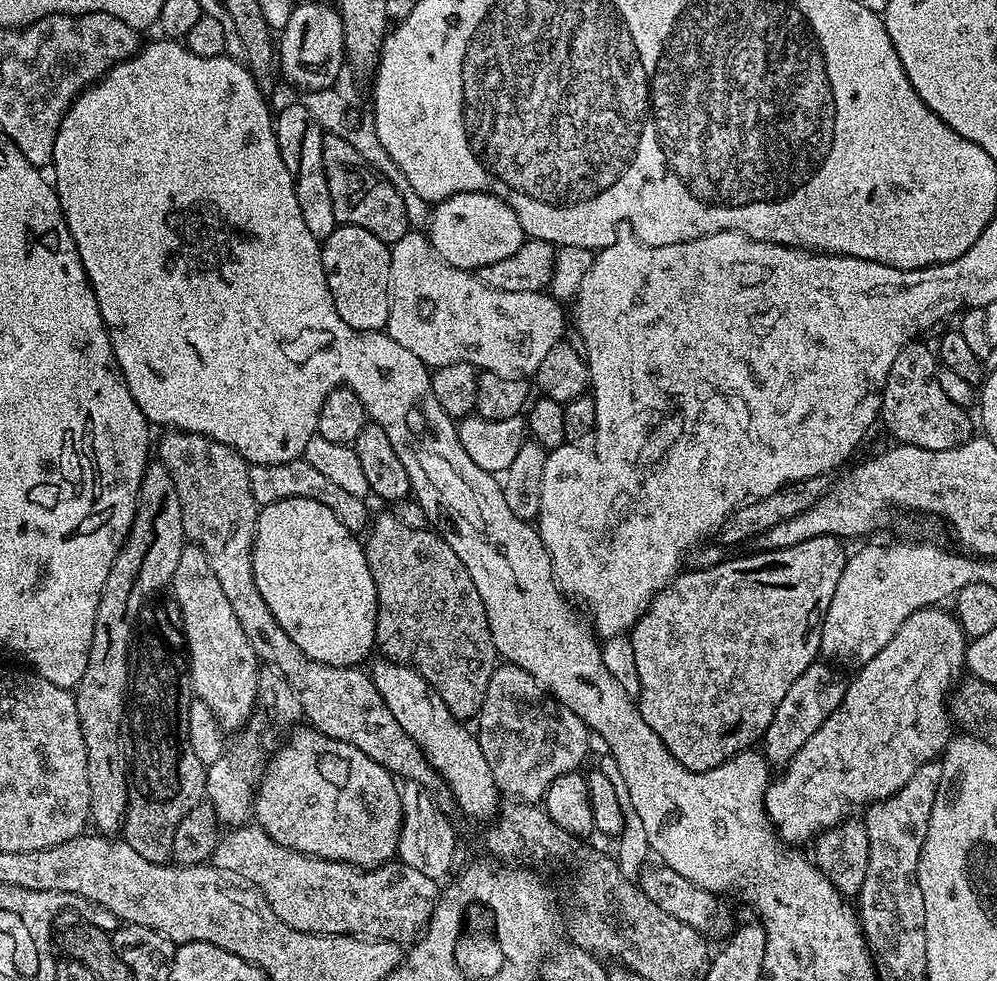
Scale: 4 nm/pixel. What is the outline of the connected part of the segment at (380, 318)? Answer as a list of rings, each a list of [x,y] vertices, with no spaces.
[[[341,224],[332,231],[330,238],[322,242],[320,253],[322,266],[326,270],[326,282],[330,286],[330,294],[342,322],[367,332],[387,329],[392,257],[389,245],[370,234],[370,230],[362,230],[362,226]]]

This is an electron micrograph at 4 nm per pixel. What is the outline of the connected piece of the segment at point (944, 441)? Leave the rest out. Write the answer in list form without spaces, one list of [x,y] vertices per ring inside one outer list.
[[[913,342],[898,350],[894,366],[890,366],[883,398],[880,400],[881,423],[896,444],[909,444],[926,450],[946,450],[973,439],[972,420],[962,406],[950,402],[942,390],[937,353],[921,342]]]

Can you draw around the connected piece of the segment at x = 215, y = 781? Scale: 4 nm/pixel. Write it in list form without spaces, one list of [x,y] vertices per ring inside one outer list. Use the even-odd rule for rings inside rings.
[[[253,719],[250,729],[253,732],[245,731],[242,742],[236,745],[233,750],[225,751],[218,762],[207,765],[206,768],[206,796],[213,808],[216,810],[216,819],[224,826],[244,826],[249,823],[250,817],[254,812],[254,801],[256,789],[260,782],[260,777],[264,774],[264,769],[269,761],[263,746],[263,732],[265,722]],[[248,732],[248,733],[247,733]],[[230,824],[230,825],[227,825]]]

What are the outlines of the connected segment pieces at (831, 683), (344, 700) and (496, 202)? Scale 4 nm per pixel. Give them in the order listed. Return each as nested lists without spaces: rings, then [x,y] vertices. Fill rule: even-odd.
[[[817,662],[802,670],[794,686],[786,690],[786,698],[778,702],[778,710],[774,710],[774,718],[762,737],[762,751],[769,765],[788,765],[796,751],[806,746],[806,742],[820,729],[822,722],[826,722],[826,718],[830,718],[830,714],[834,714],[834,710],[838,710],[838,706],[844,701],[848,680],[831,666],[833,665],[828,662]]]
[[[168,430],[160,440],[159,463],[170,470],[170,478],[174,478],[174,486],[178,490],[178,498],[182,502],[182,522],[184,523],[184,535],[195,547],[200,548],[210,558],[210,566],[214,566],[214,574],[218,574],[218,583],[222,585],[226,599],[234,610],[250,646],[254,646],[257,657],[265,664],[273,664],[286,674],[290,686],[296,691],[300,699],[300,707],[303,715],[309,716],[314,727],[342,742],[350,742],[358,746],[374,762],[378,762],[387,772],[404,782],[411,782],[428,789],[436,798],[436,805],[449,819],[455,819],[459,815],[457,800],[449,788],[447,780],[437,772],[435,766],[426,759],[424,752],[416,745],[416,740],[398,726],[398,718],[390,714],[390,706],[382,698],[378,686],[374,686],[371,675],[363,667],[339,668],[323,664],[307,656],[302,649],[295,644],[278,626],[278,618],[270,614],[270,606],[266,602],[258,588],[258,582],[254,582],[254,566],[252,565],[252,544],[256,541],[256,518],[258,505],[250,488],[249,463],[236,451],[235,448],[223,444],[218,440],[211,440],[209,436],[194,434],[193,432],[182,432],[179,430]]]
[[[463,192],[439,201],[431,209],[426,235],[432,241],[436,255],[441,256],[450,266],[469,270],[490,266],[490,262],[499,262],[502,258],[510,258],[510,254],[522,247],[526,239],[518,214],[514,214],[506,201],[498,199],[491,192]]]

